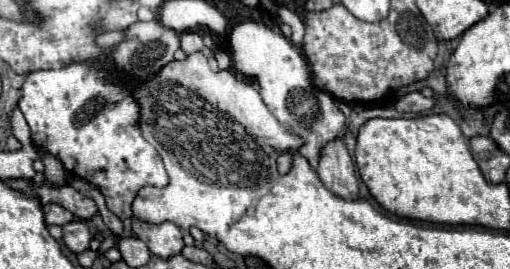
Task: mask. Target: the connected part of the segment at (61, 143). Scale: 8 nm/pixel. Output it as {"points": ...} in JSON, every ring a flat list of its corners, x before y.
{"points":[[91,62,71,64,61,70,31,72,23,82,23,98,19,100,19,108,29,124,33,144,55,156,65,166,67,172,85,178,93,186,97,186,105,196,107,208,121,220,127,220,133,216,131,202,137,196,137,190,147,184,165,186,167,172,163,168,159,152,139,134,137,128,139,106,135,106,129,88,115,86,107,78,109,78,109,64,93,66]]}

